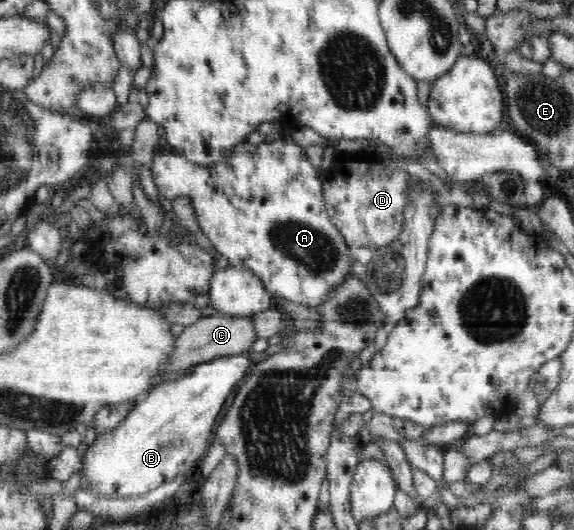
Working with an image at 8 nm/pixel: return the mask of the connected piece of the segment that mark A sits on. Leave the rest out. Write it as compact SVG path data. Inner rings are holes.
M283 137L277 142L264 141L257 145L239 143L222 161L208 165L191 163L181 153L168 150L155 154L149 168L165 198L171 202L177 196L191 199L201 232L220 256L225 257L229 265L251 269L272 295L317 308L331 300L335 288L352 274L353 249L329 218L324 206L323 179L297 143L283 142Z

